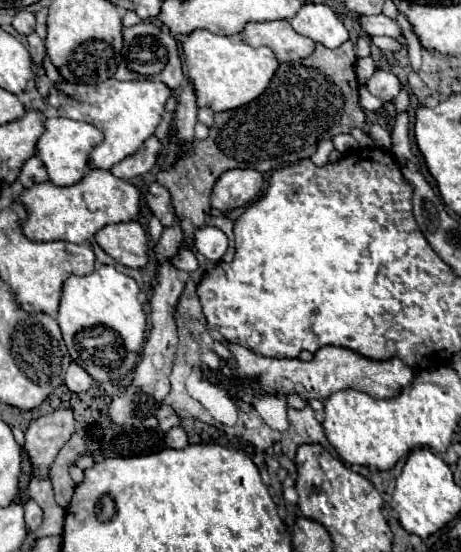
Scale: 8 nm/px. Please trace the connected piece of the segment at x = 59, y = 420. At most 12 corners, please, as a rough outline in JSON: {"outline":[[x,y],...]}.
{"outline":[[70,408],[30,422],[24,448],[32,466],[48,474],[74,434]]}

